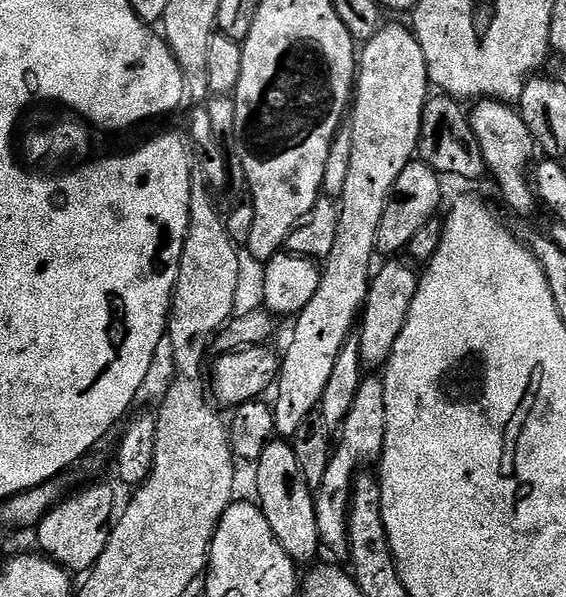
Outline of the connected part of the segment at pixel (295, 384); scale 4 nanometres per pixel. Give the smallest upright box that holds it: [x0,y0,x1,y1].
[272,23,430,438]

